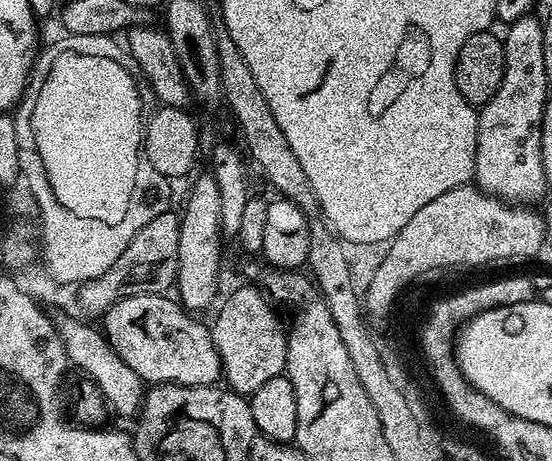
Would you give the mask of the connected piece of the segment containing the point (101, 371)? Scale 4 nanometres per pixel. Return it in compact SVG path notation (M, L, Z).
M57 308L50 310L49 316L58 331L59 337L63 340L63 346L67 352L68 362L81 369L88 380L101 391L101 395L107 400L108 410L119 417L138 418L139 410L143 407L145 396L145 382L117 355L117 351L108 343L102 328L86 325L83 321L78 321L78 316L66 313Z

